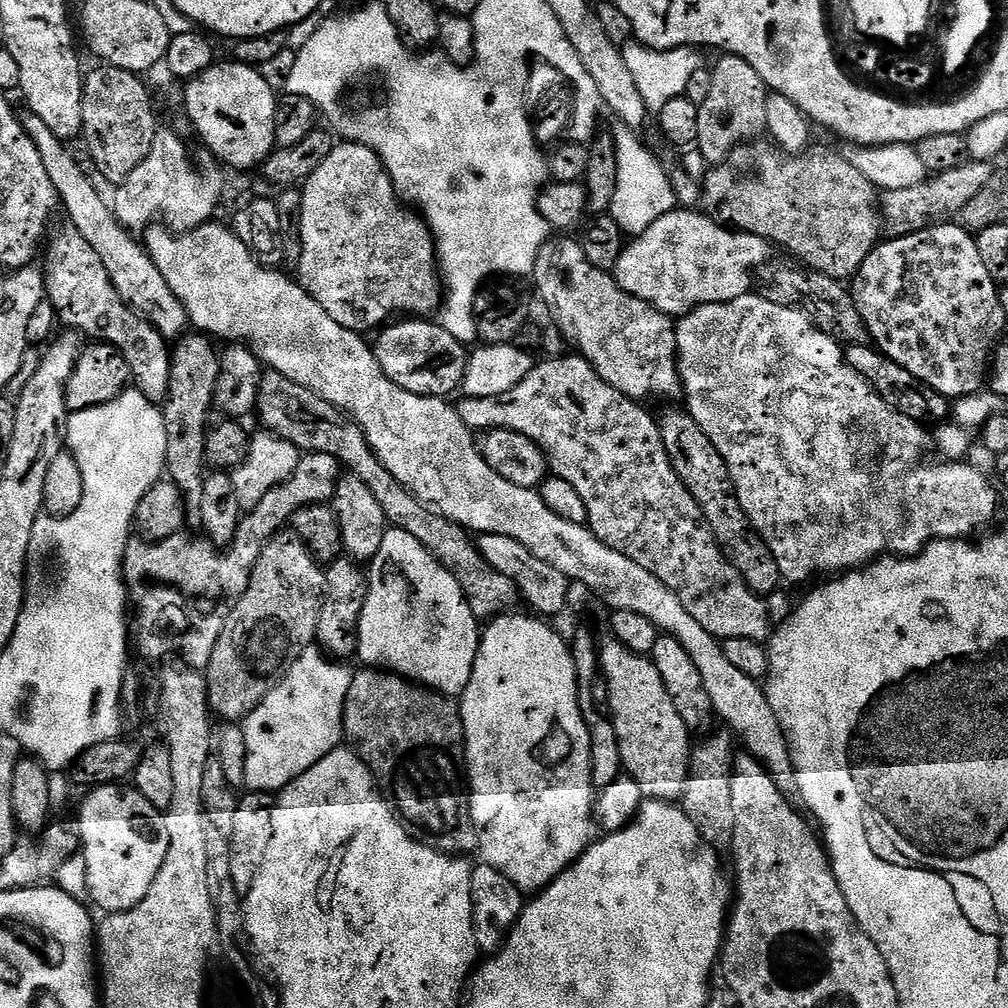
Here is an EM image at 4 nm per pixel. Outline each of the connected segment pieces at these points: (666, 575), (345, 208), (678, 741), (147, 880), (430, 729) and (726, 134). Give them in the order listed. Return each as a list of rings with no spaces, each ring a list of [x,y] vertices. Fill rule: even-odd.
[[[571,355],[544,360],[541,364],[539,361],[530,374],[526,374],[514,390],[506,390],[506,394],[498,394],[494,398],[464,396],[461,404],[455,405],[458,418],[462,418],[466,427],[473,430],[505,428],[534,441],[547,456],[551,475],[570,482],[570,486],[578,490],[582,502],[586,502],[587,527],[593,534],[610,546],[610,550],[618,550],[618,554],[634,558],[634,562],[650,570],[654,578],[662,578],[662,582],[678,594],[682,606],[686,606],[692,617],[710,630],[717,640],[750,638],[767,641],[774,631],[774,623],[768,617],[765,597],[750,590],[738,570],[734,570],[731,562],[724,557],[698,502],[694,502],[690,490],[682,486],[682,478],[674,474],[657,417],[651,416],[643,403],[614,390],[614,386],[607,384],[583,356]]]
[[[347,142],[337,143],[322,166],[318,166],[318,170],[314,170],[314,174],[304,181],[302,191],[298,276],[301,276],[299,279],[305,290],[311,292],[318,306],[322,306],[322,310],[326,310],[326,314],[330,314],[338,326],[368,334],[371,328],[379,329],[389,319],[387,316],[391,312],[424,318],[441,307],[442,277],[438,271],[436,242],[419,211],[413,210],[397,196],[384,163],[372,148]],[[363,268],[364,289],[360,289],[356,287],[360,284],[360,271]]]
[[[608,638],[605,644],[603,641],[599,645],[598,655],[599,671],[608,687],[606,708],[614,734],[618,734],[618,750],[622,750],[623,771],[638,782],[645,798],[679,801],[684,795],[684,783],[688,781],[690,730],[686,722],[678,718],[678,710],[674,710],[670,694],[666,694],[662,674],[658,674],[648,656],[626,650],[626,646],[615,638]]]
[[[102,784],[89,792],[92,793],[85,798],[80,808],[80,830],[78,828],[78,840],[88,867],[88,895],[91,903],[101,908],[101,913],[125,912],[146,898],[146,890],[154,886],[154,878],[158,878],[158,870],[162,870],[162,862],[166,862],[170,837],[166,835],[164,812],[146,802],[146,798],[142,798],[142,794],[138,794],[132,786]]]
[[[371,666],[363,670],[353,675],[344,703],[347,743],[358,749],[377,785],[392,791],[390,803],[415,840],[439,852],[475,853],[478,833],[468,805],[464,723],[459,703],[387,670]]]
[[[731,54],[721,55],[721,60],[716,65],[711,65],[712,79],[710,94],[707,95],[706,102],[700,105],[698,110],[698,138],[695,147],[700,148],[702,155],[708,159],[709,165],[720,164],[729,154],[735,150],[739,144],[751,142],[765,131],[766,124],[766,104],[770,89],[765,84],[764,79],[746,62],[746,58]]]

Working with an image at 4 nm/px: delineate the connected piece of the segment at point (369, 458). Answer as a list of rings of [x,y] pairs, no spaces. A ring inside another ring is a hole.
[[[268,370],[260,377],[255,415],[260,416],[259,427],[263,431],[273,432],[278,438],[299,448],[301,453],[330,454],[340,461],[351,475],[362,478],[362,482],[366,482],[370,489],[370,494],[374,494],[378,506],[382,506],[382,514],[389,525],[406,530],[410,538],[418,538],[424,549],[442,567],[450,570],[450,574],[454,574],[477,621],[488,622],[515,609],[512,607],[516,600],[518,604],[518,593],[514,582],[510,582],[506,574],[494,570],[490,562],[482,558],[480,549],[467,528],[441,516],[439,512],[421,502],[413,492],[408,492],[401,486],[382,466],[382,462],[378,462],[372,447],[366,442],[363,430],[352,421],[348,413],[341,412],[339,408],[314,394],[314,390],[306,390],[306,386],[298,386],[298,382],[290,382],[290,378]]]

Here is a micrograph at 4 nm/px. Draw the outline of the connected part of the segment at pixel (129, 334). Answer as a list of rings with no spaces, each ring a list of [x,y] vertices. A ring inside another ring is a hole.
[[[68,226],[52,240],[48,248],[48,265],[43,265],[46,299],[56,311],[56,319],[65,329],[101,344],[114,346],[126,358],[135,387],[147,400],[163,402],[168,398],[168,375],[172,358],[165,337],[143,316],[129,308],[110,282],[102,258],[94,254],[94,246]]]

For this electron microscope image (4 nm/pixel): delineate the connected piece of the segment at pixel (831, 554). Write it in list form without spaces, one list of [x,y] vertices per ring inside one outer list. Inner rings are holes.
[[[749,294],[747,296],[739,296],[730,302],[722,302],[721,304],[702,304],[686,313],[685,316],[679,317],[676,324],[676,365],[680,371],[680,383],[682,385],[682,400],[686,405],[686,410],[694,418],[694,422],[698,422],[698,426],[702,426],[702,434],[706,434],[706,438],[710,438],[710,442],[714,442],[714,450],[718,450],[718,454],[722,454],[722,458],[726,462],[726,470],[730,470],[730,478],[734,482],[734,490],[738,502],[742,502],[742,510],[746,510],[746,518],[750,518],[752,529],[766,542],[766,546],[770,550],[770,554],[774,554],[774,562],[778,562],[778,570],[781,577],[785,581],[788,580],[792,584],[800,584],[803,580],[811,578],[815,572],[832,572],[828,574],[840,574],[845,570],[855,570],[864,567],[865,564],[887,554],[890,556],[898,556],[907,558],[909,556],[918,556],[923,552],[927,544],[931,544],[934,540],[959,540],[961,538],[971,537],[971,532],[976,532],[979,528],[984,528],[996,516],[996,492],[992,489],[992,484],[979,472],[976,468],[971,468],[968,462],[939,462],[935,464],[932,460],[924,460],[924,432],[917,421],[906,418],[902,414],[898,414],[890,407],[885,400],[876,393],[876,389],[868,383],[866,378],[862,378],[862,374],[858,374],[849,366],[846,359],[846,352],[843,347],[832,337],[824,333],[820,328],[813,324],[809,316],[801,312],[799,308],[791,308],[790,306],[778,306],[778,302],[770,302],[759,294]]]

